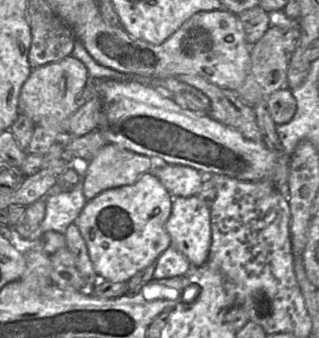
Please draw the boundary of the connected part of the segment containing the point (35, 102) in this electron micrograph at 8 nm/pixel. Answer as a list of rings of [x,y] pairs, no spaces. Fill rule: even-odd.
[[[72,55],[34,68],[21,88],[19,113],[31,118],[35,124],[57,128],[64,139],[66,137],[65,122],[78,109],[81,93],[90,81],[85,64]]]

